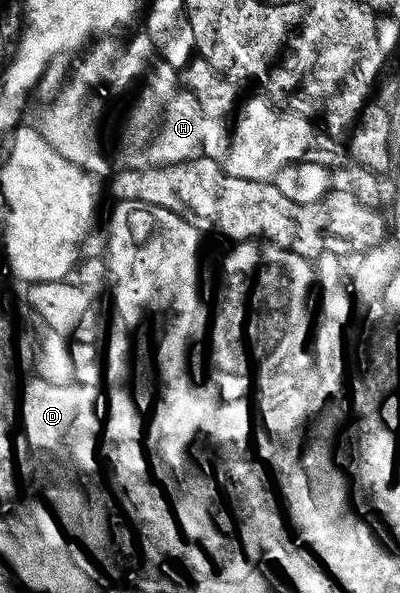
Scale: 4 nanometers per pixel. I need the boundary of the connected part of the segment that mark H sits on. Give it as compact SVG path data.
M138 31L135 37L127 41L117 41L116 38L114 35L99 36L85 50L86 58L79 65L77 62L78 79L74 83L74 101L78 105L51 104L51 109L40 124L41 132L52 145L69 161L81 165L83 169L95 175L110 175L120 169L151 169L191 161L197 157L217 158L222 155L218 153L226 153L230 149L229 164L241 177L274 181L286 168L287 172L299 163L315 161L321 165L337 167L348 157L347 146L337 136L323 131L311 118L276 107L275 102L262 95L241 102L236 113L238 122L234 125L234 138L230 141L230 133L225 125L227 122L210 117L202 110L200 103L182 84L179 70L159 55L158 48L145 32Z

